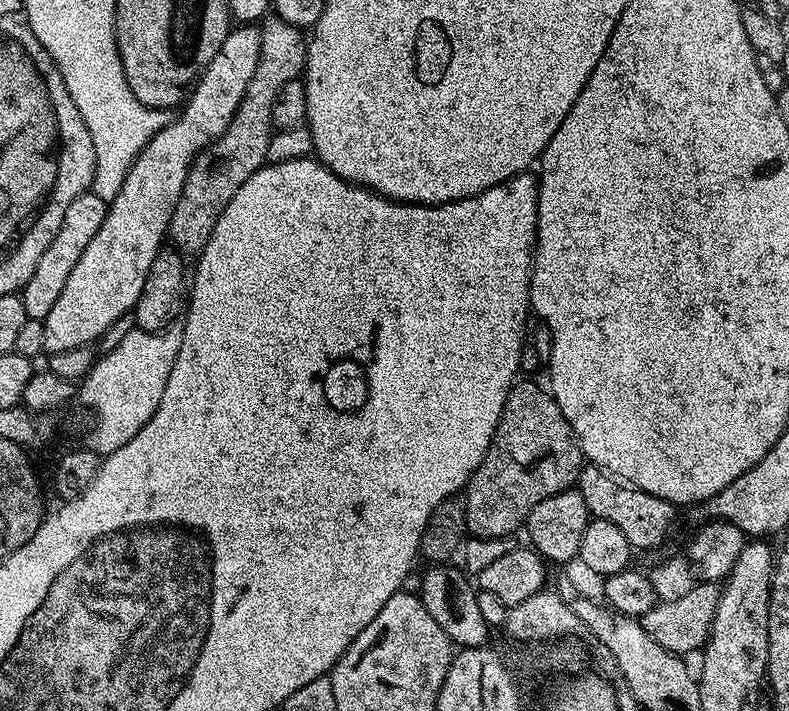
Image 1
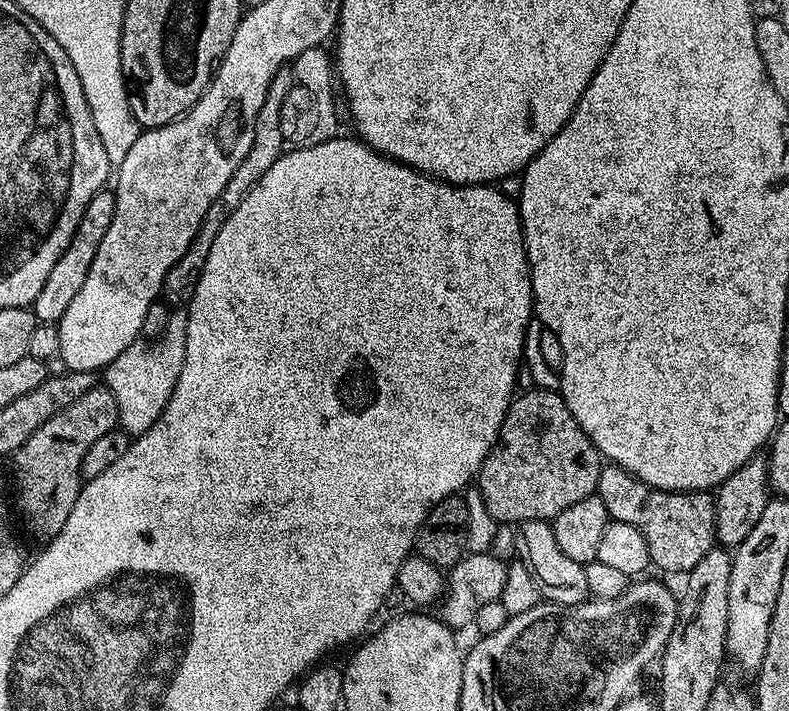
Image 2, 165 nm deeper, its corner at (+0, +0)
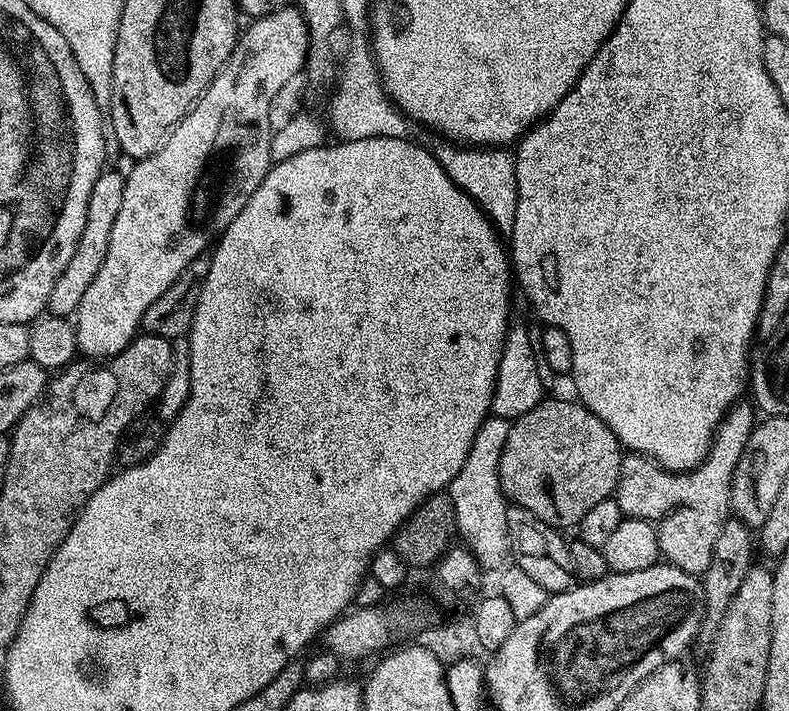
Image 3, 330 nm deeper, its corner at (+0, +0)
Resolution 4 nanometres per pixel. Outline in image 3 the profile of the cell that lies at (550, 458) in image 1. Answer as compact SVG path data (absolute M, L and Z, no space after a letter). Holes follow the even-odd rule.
M545 398L530 414L511 421L500 460L501 490L507 499L557 530L575 529L589 510L615 493L622 459L621 442L610 426L572 400Z

